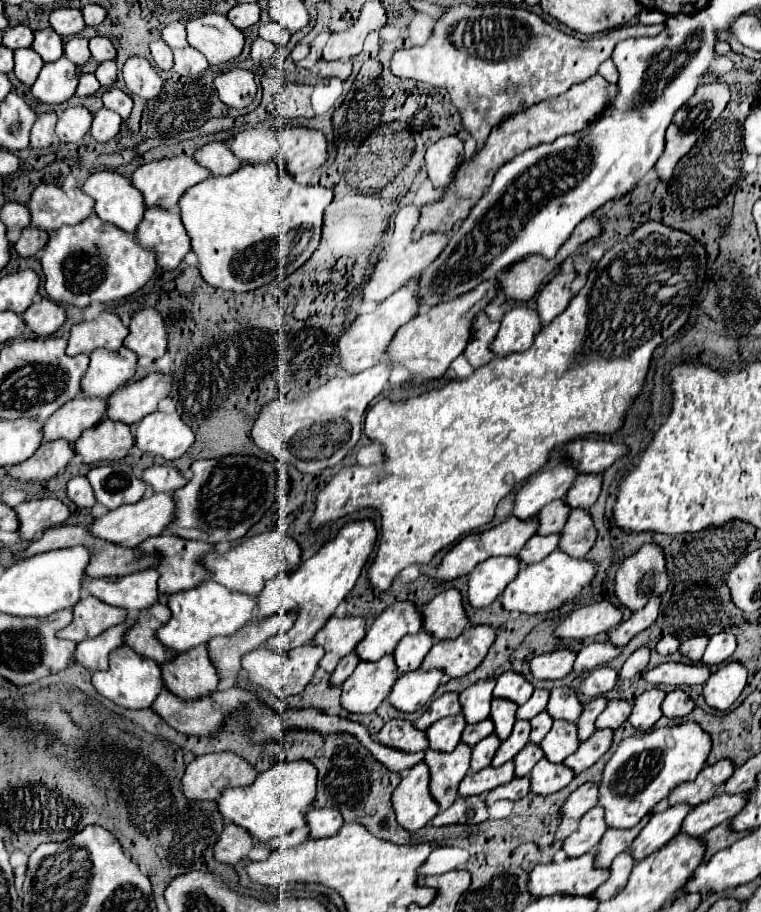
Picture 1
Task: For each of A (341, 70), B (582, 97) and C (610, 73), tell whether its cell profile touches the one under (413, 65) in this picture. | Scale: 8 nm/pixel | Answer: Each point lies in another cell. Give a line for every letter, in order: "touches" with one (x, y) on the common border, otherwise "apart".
A: apart
B: touches (533, 104)
C: touches (602, 63)

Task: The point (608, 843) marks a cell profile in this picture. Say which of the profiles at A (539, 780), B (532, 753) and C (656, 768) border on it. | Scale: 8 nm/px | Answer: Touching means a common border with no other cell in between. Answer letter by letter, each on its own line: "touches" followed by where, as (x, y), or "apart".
A: apart
B: apart
C: touches (624, 829)

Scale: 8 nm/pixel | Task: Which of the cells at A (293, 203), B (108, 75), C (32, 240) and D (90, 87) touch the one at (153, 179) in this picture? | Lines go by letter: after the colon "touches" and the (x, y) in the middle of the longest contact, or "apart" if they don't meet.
A: touches (187, 189)
B: apart
C: apart
D: apart

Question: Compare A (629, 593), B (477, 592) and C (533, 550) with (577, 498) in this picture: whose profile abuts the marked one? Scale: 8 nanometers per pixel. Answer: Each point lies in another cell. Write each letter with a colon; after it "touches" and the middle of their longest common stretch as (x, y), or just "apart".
A: apart
B: apart
C: apart

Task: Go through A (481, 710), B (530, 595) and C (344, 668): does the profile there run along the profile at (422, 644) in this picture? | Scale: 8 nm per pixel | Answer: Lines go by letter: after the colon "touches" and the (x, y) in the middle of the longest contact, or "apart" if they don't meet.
A: apart
B: apart
C: apart

